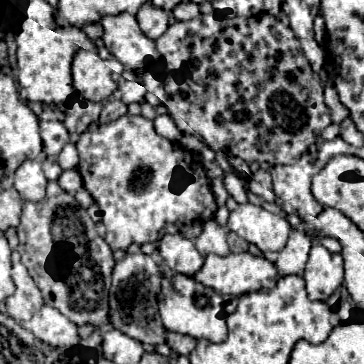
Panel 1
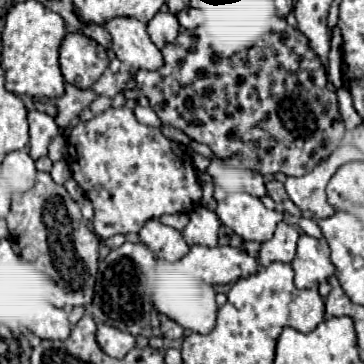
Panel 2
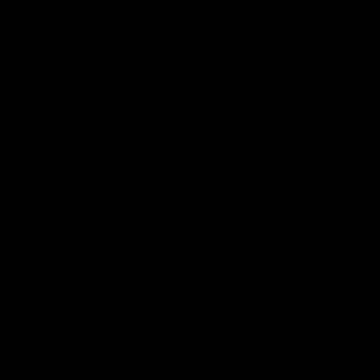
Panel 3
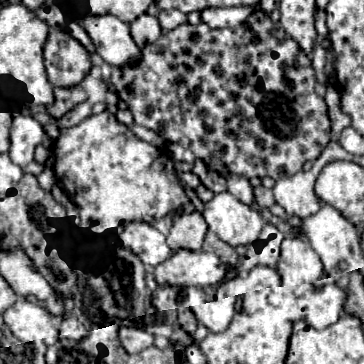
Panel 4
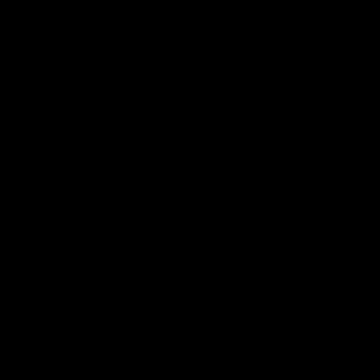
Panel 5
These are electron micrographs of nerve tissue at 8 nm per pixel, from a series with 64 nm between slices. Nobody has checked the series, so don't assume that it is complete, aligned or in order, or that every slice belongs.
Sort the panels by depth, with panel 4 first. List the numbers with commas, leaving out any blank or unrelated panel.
4, 2, 1

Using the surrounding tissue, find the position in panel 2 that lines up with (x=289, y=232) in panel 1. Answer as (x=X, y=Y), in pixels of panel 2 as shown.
(x=277, y=222)

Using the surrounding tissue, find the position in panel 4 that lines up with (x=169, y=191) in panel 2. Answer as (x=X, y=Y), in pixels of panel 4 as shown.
(x=154, y=194)

